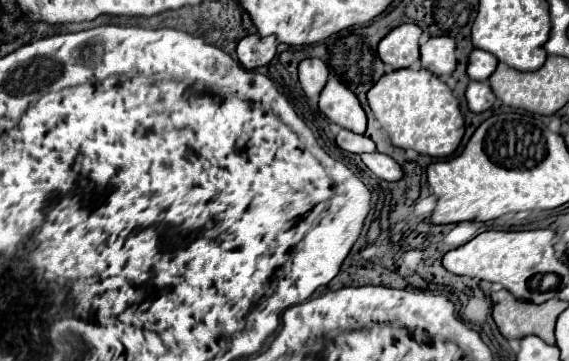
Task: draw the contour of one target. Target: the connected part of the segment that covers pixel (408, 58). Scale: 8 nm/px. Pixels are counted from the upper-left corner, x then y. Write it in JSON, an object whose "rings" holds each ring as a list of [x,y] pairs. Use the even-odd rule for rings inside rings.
{"rings":[[[415,23],[395,27],[381,43],[379,57],[383,63],[389,63],[393,69],[405,69],[419,61],[419,37],[421,29]]]}

